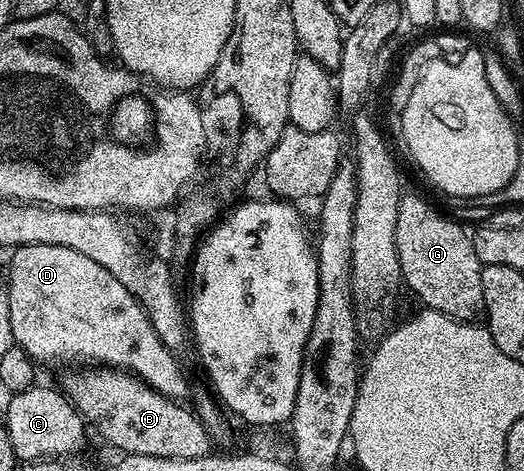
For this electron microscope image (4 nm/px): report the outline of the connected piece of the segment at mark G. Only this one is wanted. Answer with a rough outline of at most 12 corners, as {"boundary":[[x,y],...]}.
{"boundary":[[407,193],[405,289],[458,322],[485,315],[473,237]]}

